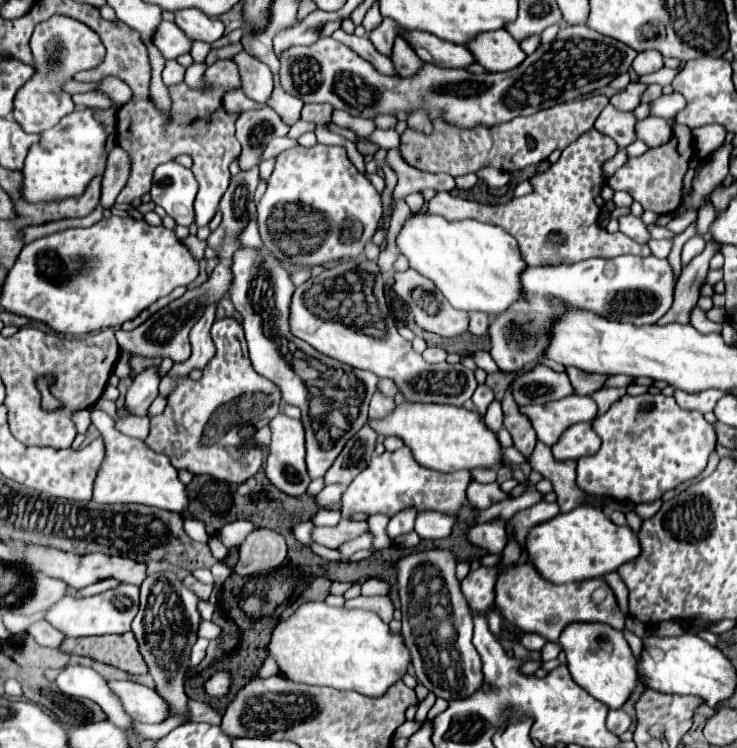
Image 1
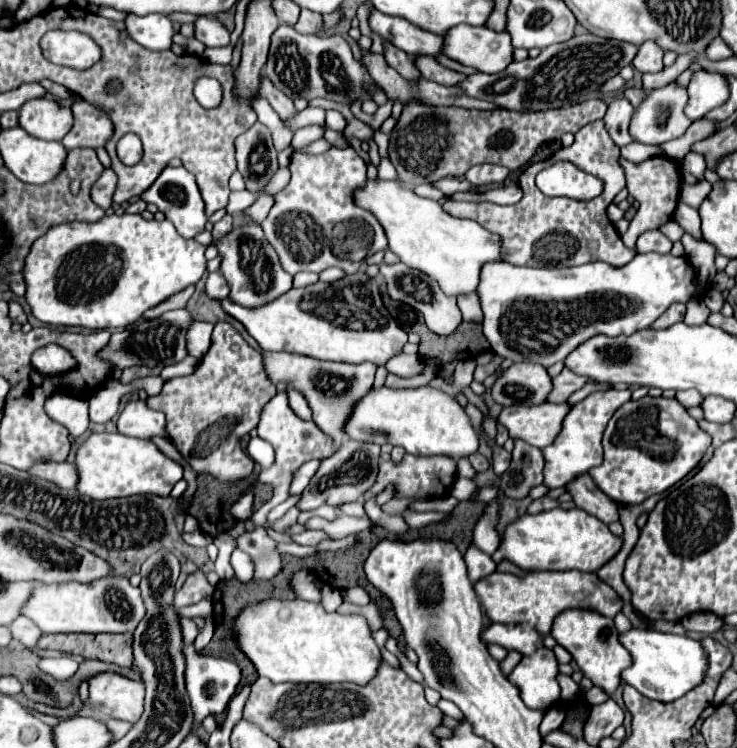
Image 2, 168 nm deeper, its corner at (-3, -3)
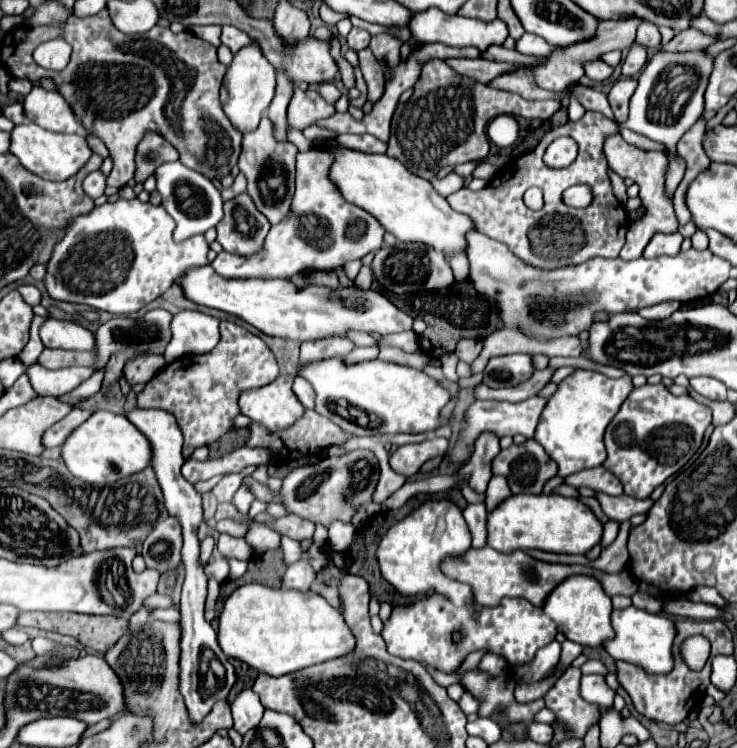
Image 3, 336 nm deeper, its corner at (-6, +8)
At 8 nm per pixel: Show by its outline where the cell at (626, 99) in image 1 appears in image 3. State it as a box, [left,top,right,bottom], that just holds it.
[663,28,719,52]

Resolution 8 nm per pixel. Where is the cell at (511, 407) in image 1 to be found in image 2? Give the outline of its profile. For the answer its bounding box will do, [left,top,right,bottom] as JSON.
[500,439,544,499]

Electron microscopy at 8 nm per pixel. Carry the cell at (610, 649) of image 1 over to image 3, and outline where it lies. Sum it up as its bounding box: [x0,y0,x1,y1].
[543,576,613,646]

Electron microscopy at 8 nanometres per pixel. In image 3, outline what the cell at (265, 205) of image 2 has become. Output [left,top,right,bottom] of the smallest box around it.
[239,116,297,226]

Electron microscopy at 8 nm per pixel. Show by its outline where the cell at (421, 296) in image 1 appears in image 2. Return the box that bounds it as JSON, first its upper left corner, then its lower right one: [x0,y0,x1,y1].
[380,263,462,335]

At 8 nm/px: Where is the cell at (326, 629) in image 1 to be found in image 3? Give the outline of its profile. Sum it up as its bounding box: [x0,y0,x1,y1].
[217,584,355,676]

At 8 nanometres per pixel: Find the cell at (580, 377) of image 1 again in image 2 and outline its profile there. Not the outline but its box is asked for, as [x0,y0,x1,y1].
[548,369,590,403]

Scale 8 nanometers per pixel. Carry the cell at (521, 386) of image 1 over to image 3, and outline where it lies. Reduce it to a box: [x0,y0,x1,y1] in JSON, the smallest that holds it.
[483,354,533,388]

